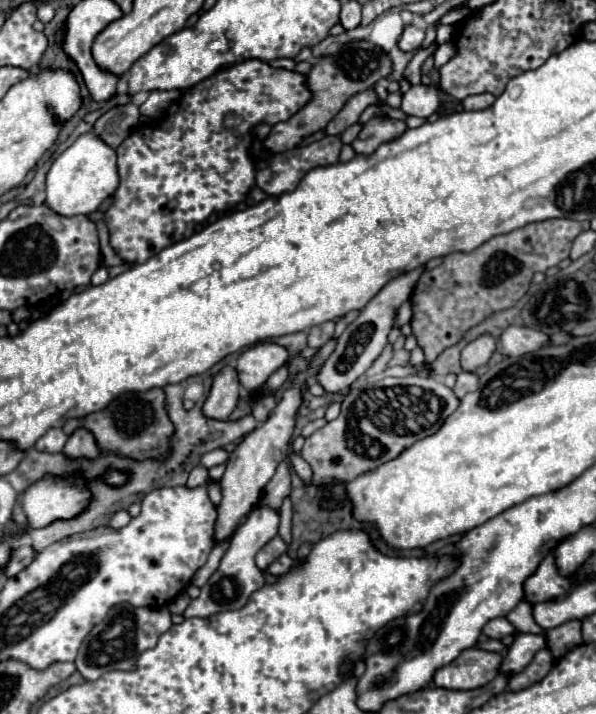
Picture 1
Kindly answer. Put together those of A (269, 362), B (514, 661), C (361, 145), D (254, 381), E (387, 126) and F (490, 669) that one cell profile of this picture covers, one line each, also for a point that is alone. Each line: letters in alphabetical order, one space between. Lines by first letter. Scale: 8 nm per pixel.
A D
B
C E
F

